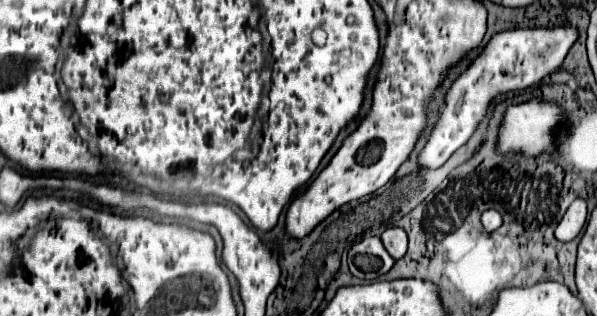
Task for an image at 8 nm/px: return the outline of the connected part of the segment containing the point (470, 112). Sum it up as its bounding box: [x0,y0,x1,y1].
[418,24,578,170]

